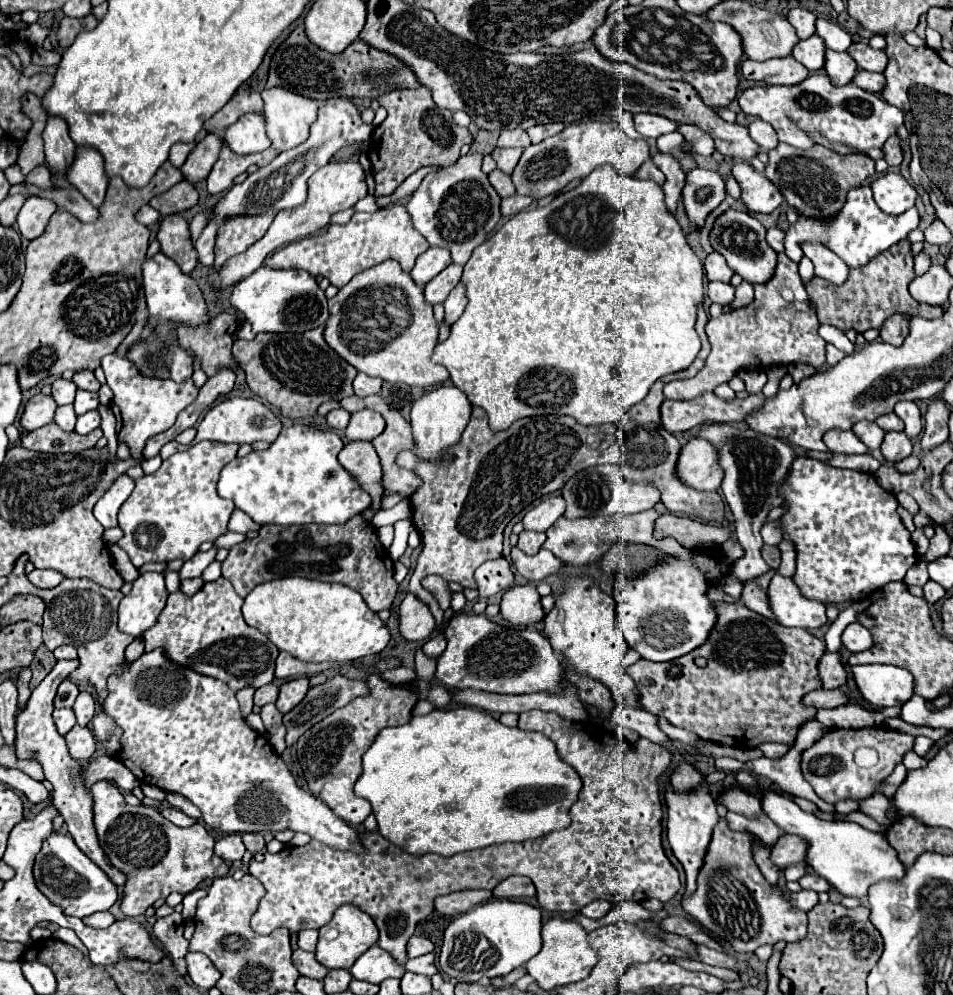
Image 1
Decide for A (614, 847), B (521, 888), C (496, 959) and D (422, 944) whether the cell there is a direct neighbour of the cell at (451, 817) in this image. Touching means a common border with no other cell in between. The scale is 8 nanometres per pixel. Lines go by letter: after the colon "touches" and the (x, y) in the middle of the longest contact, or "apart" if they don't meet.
A: touches (506, 841)
B: apart
C: apart
D: apart

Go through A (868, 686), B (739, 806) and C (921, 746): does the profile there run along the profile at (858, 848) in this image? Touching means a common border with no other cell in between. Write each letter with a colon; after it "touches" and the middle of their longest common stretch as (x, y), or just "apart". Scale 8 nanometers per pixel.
A: apart
B: touches (760, 803)
C: apart

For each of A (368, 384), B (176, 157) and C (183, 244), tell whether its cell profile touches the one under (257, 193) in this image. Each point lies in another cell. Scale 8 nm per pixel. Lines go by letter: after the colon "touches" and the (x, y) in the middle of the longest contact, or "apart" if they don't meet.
A: apart
B: apart
C: touches (197, 253)

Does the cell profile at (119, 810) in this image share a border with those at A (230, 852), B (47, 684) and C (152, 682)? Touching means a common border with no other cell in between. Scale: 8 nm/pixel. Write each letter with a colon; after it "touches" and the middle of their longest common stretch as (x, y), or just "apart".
A: touches (218, 855)
B: touches (101, 844)
C: touches (205, 824)

